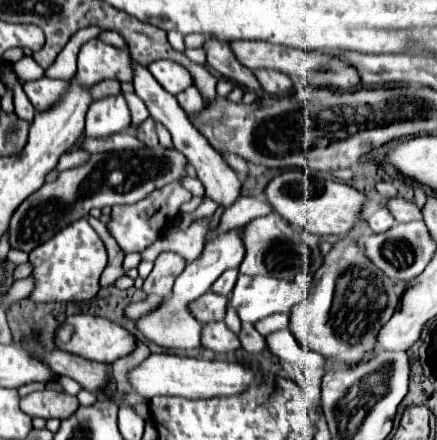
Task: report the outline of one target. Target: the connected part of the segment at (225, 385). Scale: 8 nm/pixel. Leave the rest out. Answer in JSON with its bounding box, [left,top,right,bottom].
[128,353,258,401]

